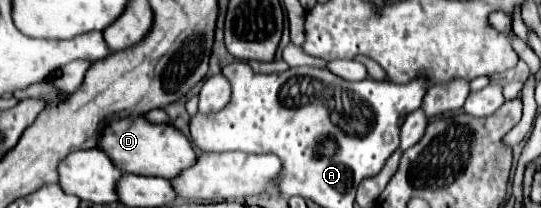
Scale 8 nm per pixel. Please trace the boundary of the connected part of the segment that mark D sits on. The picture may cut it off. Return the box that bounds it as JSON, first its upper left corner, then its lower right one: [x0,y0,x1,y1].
[98,116,196,178]

